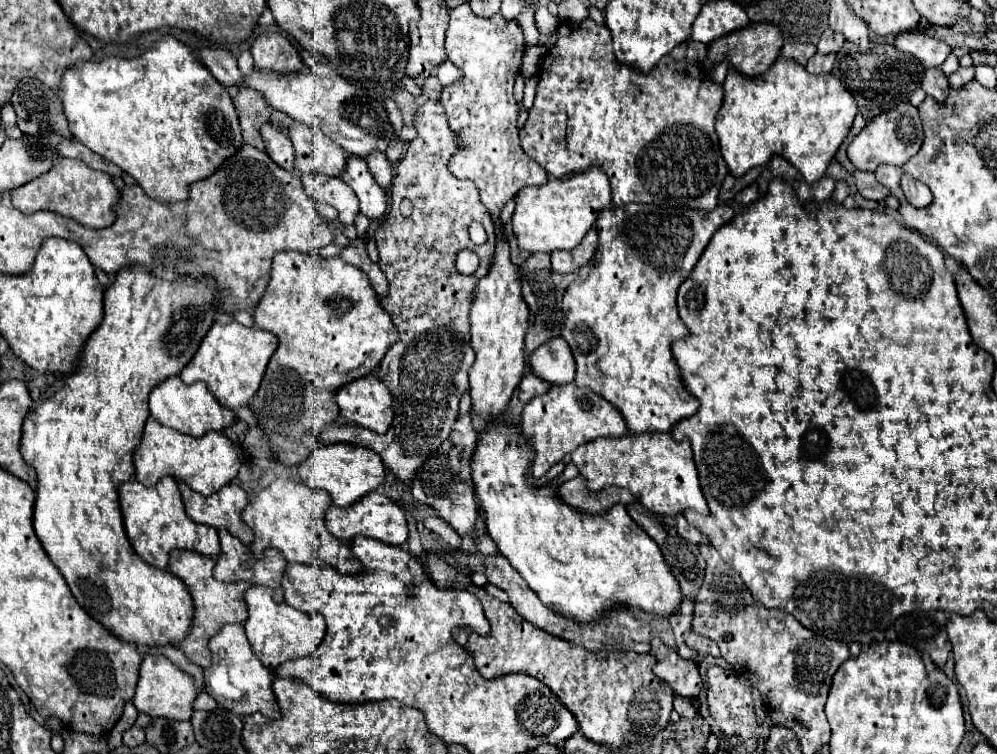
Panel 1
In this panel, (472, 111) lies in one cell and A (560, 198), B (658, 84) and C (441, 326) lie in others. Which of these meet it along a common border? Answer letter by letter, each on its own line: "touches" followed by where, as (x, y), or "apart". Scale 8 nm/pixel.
A: touches (532, 185)
B: touches (530, 155)
C: touches (453, 174)

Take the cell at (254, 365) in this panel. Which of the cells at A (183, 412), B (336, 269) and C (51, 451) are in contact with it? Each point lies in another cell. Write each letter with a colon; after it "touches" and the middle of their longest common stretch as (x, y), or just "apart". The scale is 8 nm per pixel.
A: touches (209, 391)
B: touches (270, 357)
C: touches (197, 348)

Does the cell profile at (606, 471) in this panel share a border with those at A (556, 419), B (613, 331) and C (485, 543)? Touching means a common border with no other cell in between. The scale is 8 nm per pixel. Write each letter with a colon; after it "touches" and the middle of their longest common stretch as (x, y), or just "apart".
A: touches (596, 439)
B: touches (649, 431)
C: apart

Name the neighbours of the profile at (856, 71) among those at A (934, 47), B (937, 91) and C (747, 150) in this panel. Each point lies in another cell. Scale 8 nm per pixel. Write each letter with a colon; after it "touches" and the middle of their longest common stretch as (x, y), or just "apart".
A: touches (910, 54)
B: touches (922, 77)
C: touches (847, 89)

